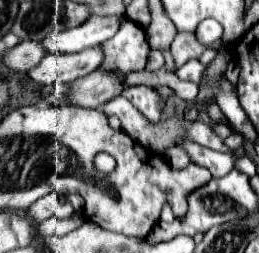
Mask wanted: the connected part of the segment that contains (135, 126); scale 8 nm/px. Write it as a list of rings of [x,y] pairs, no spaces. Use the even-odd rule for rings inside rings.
[[[118,96],[116,100],[110,100],[108,104],[102,106],[102,110],[104,110],[106,116],[112,116],[112,114],[118,116],[120,122],[122,122],[122,126],[124,126],[124,132],[126,132],[128,136],[132,136],[132,140],[136,140],[138,144],[150,146],[150,148],[156,150],[156,152],[166,152],[168,148],[178,146],[180,138],[198,142],[200,146],[206,146],[206,148],[212,148],[212,150],[232,152],[230,148],[224,148],[222,140],[220,140],[220,138],[212,132],[212,128],[210,128],[206,122],[202,122],[202,120],[194,120],[194,122],[192,122],[192,120],[186,120],[186,118],[166,118],[166,120],[160,120],[158,124],[152,124],[152,122],[148,122],[148,120],[130,104],[130,100],[124,98],[124,96]]]

